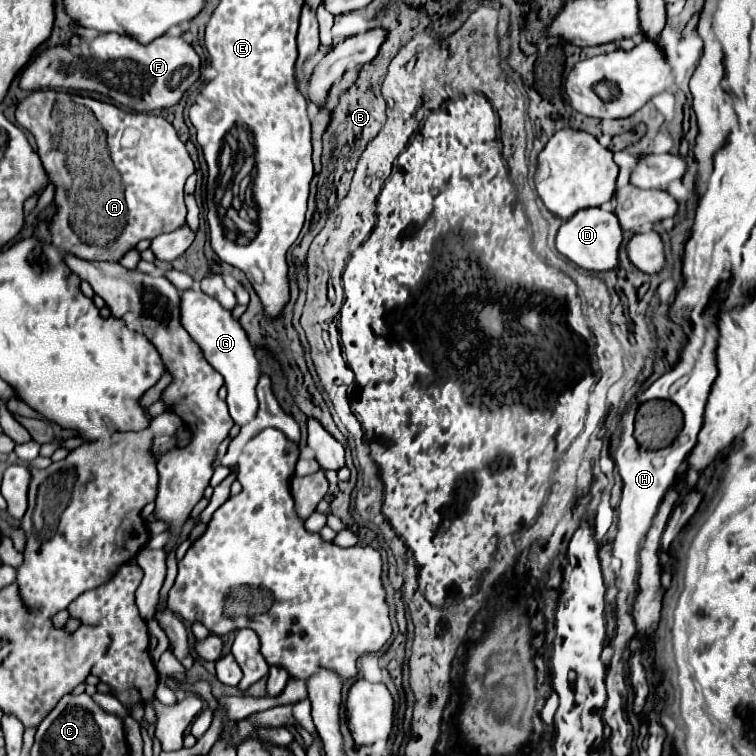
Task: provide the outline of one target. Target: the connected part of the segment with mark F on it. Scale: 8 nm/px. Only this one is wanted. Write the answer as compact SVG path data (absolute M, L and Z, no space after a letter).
M170 28L147 45L119 33L105 33L83 43L53 45L39 51L31 63L27 63L27 67L17 75L17 83L23 91L91 91L139 113L171 107L179 103L183 93L199 77L201 59L193 47L183 41L184 32L181 28Z

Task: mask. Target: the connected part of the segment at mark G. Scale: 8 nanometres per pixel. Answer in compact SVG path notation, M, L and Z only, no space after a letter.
M189 289L181 293L181 323L183 327L193 335L193 339L199 343L207 363L219 371L225 379L227 387L227 405L229 413L235 421L235 425L243 425L249 419L253 419L259 401L255 395L255 387L259 381L259 361L255 357L255 349L241 327L241 323L233 317L231 309L225 309L217 299L211 299L209 295L201 293L199 289Z

